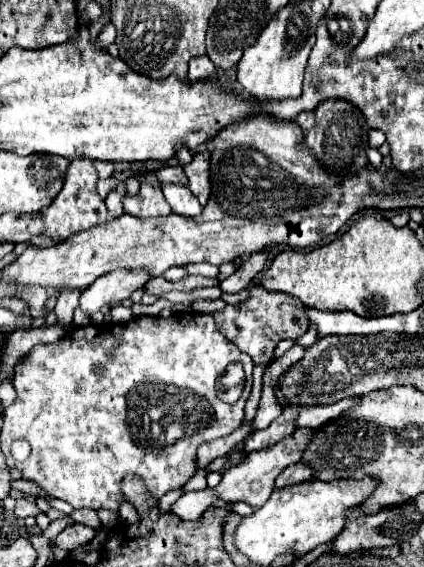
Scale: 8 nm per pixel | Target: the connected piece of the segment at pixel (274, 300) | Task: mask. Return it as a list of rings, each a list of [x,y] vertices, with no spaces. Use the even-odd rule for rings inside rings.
[[[250,285],[250,295],[244,303],[226,305],[220,311],[214,311],[216,327],[222,335],[226,335],[242,353],[250,355],[254,365],[268,365],[272,363],[274,347],[282,339],[298,339],[308,331],[308,315],[304,303],[288,293],[272,293],[264,291],[262,285]]]

